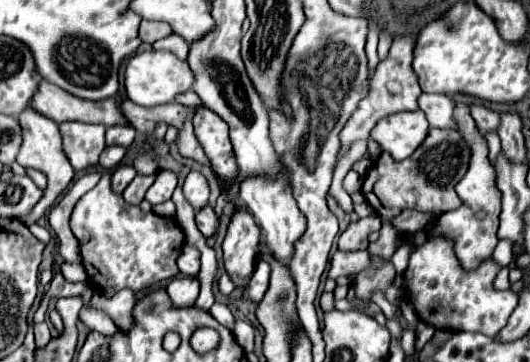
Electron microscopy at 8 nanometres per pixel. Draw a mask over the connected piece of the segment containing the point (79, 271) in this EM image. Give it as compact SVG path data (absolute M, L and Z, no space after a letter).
M62 263L60 271L62 271L62 275L64 275L66 281L72 281L72 283L76 283L76 281L84 283L84 281L88 281L84 265L66 265L66 263Z

